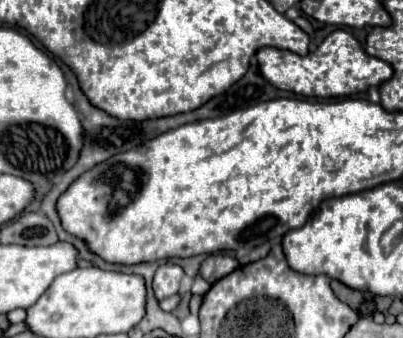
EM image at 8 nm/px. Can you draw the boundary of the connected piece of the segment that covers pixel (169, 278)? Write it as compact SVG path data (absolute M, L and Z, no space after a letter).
M162 264L158 266L156 274L154 274L154 282L152 282L152 290L156 300L164 300L170 298L178 292L180 288L180 280L182 280L184 272L178 264Z

